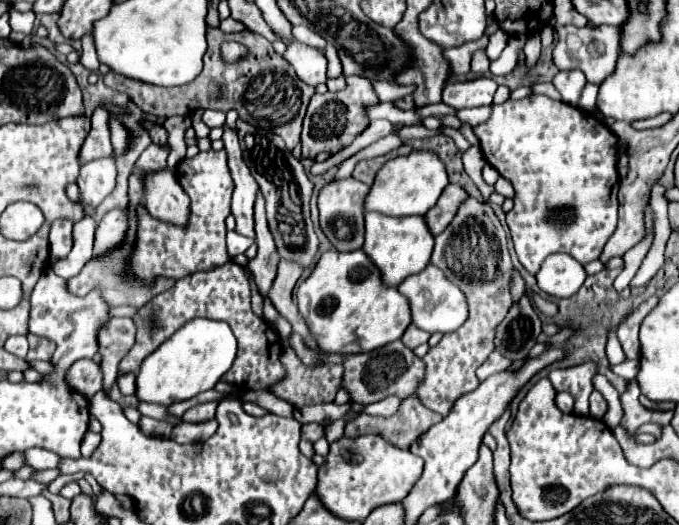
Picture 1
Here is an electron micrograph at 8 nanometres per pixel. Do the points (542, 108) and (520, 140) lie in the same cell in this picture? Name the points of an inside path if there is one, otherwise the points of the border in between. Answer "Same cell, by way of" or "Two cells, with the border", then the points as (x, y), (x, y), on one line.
Same cell, by way of (534, 129)

